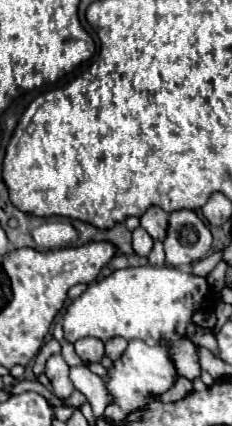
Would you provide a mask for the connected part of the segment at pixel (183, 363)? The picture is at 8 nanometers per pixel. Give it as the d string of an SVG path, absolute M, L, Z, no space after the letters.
M182 337L182 341L174 343L174 365L178 369L178 375L190 381L200 377L202 369L198 363L198 347L188 337Z

